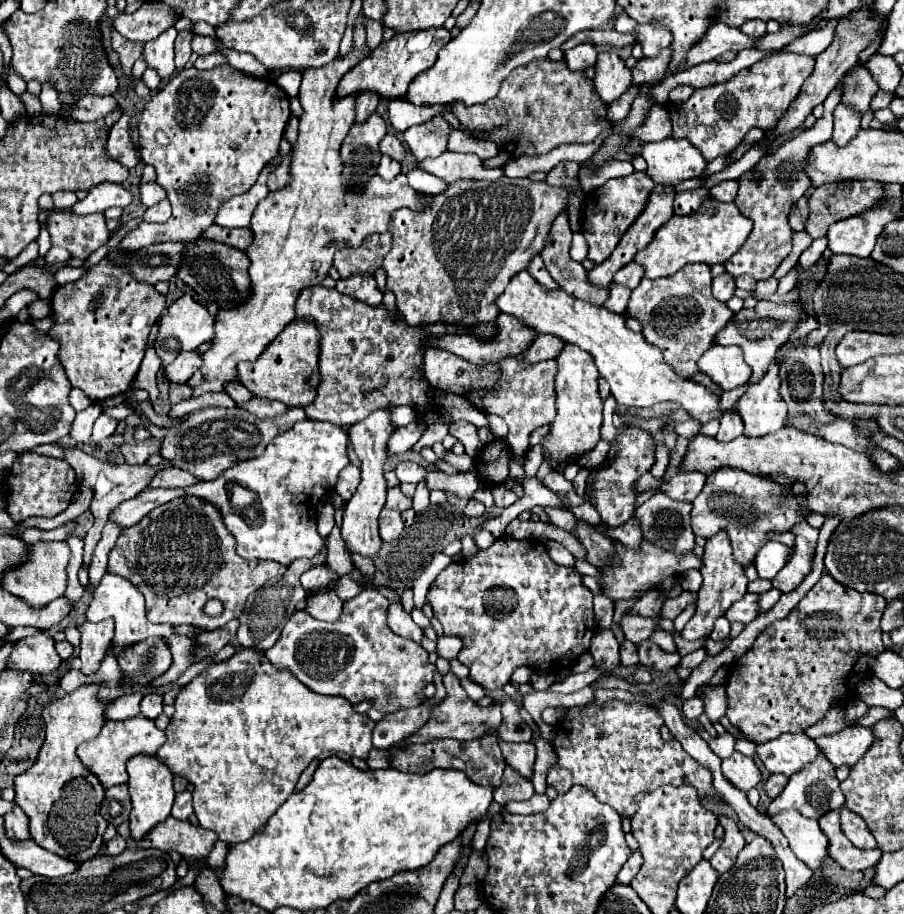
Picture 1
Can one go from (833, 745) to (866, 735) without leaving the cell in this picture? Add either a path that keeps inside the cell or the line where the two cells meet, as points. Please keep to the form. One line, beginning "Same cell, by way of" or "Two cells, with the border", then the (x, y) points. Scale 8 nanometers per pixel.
Same cell, by way of (850, 748)

